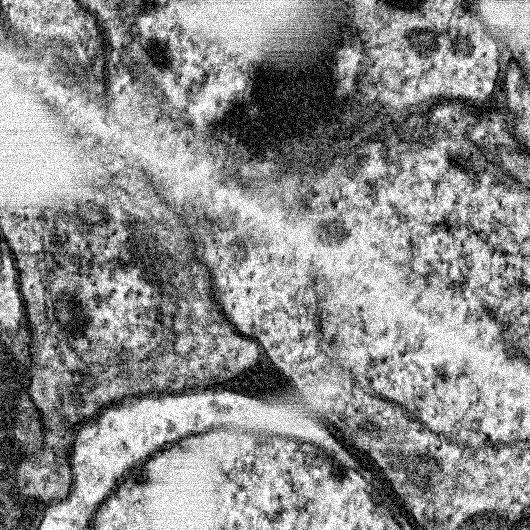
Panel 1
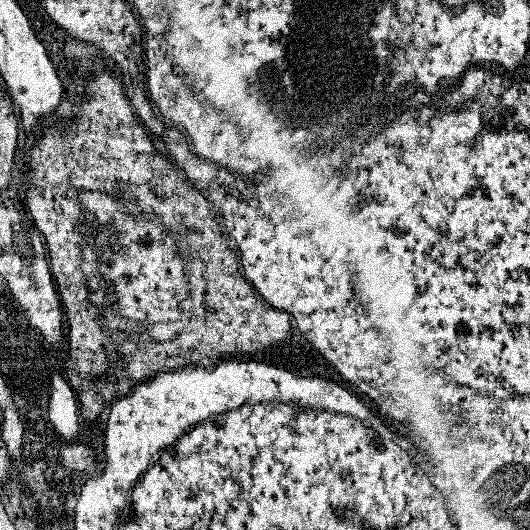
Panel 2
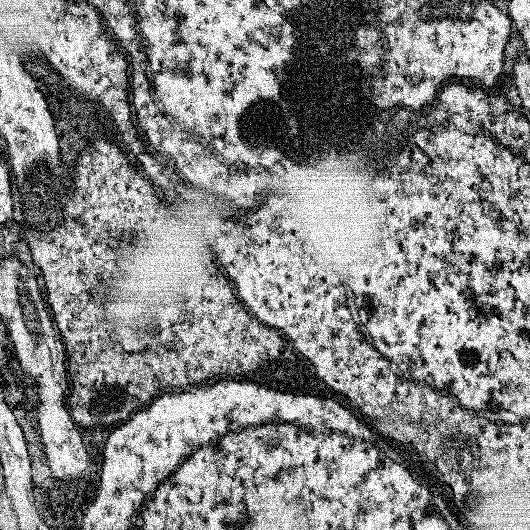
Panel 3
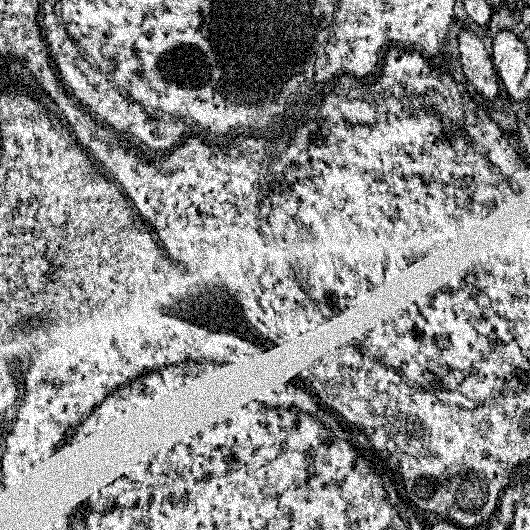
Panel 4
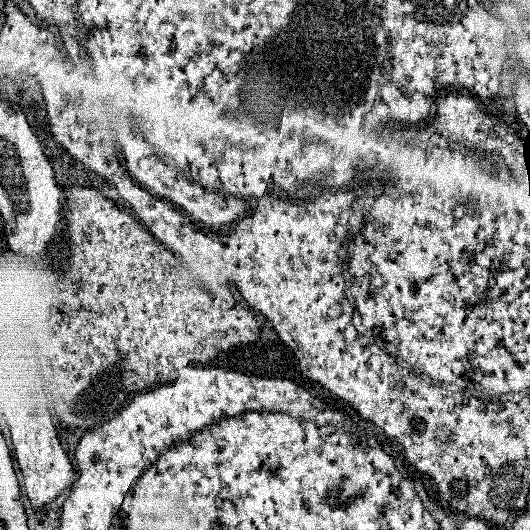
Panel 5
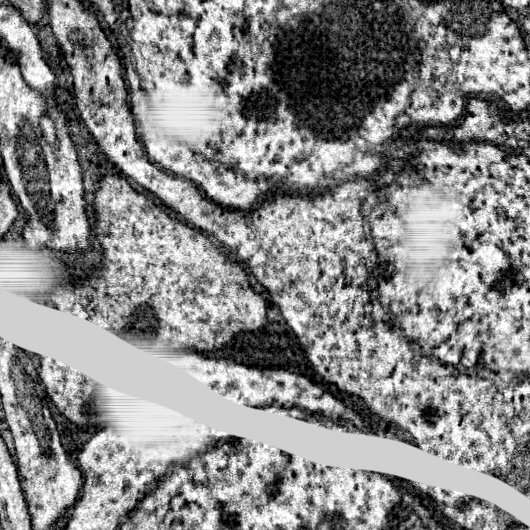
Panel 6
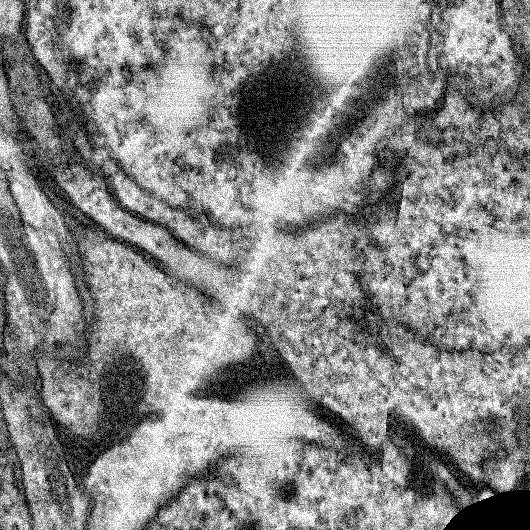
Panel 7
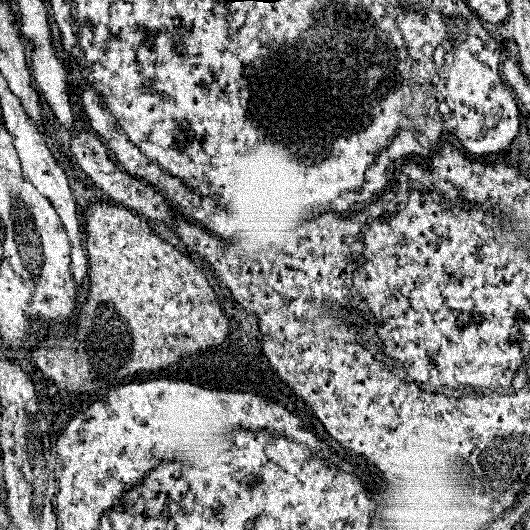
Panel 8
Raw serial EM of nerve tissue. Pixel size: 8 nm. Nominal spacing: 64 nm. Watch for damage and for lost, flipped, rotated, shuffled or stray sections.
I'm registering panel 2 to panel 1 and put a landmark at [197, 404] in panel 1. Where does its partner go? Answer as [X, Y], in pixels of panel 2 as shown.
[231, 378]

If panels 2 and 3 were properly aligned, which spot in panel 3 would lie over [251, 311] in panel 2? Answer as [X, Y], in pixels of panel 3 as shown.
[248, 332]

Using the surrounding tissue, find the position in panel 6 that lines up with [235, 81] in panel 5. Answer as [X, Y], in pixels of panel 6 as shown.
[269, 58]

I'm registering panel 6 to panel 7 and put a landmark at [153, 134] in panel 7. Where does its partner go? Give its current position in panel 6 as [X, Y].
[186, 83]

